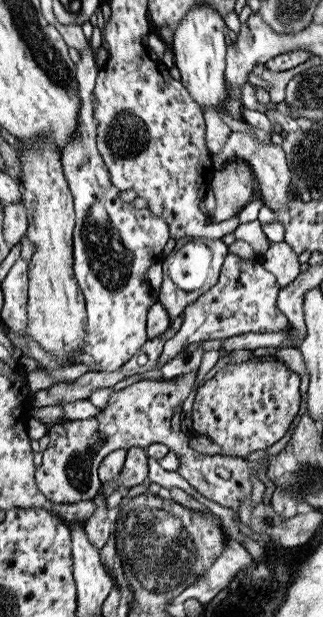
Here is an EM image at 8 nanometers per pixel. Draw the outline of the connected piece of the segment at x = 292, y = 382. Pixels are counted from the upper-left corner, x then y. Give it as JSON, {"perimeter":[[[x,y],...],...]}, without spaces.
{"perimeter":[[[258,357],[240,363],[222,367],[212,379],[208,379],[202,387],[198,387],[194,403],[192,403],[192,429],[196,435],[208,435],[214,443],[222,445],[226,457],[246,457],[252,451],[268,449],[278,443],[288,429],[294,427],[296,417],[304,409],[304,395],[300,391],[300,375],[290,371],[284,363],[276,361],[260,361]]]}

